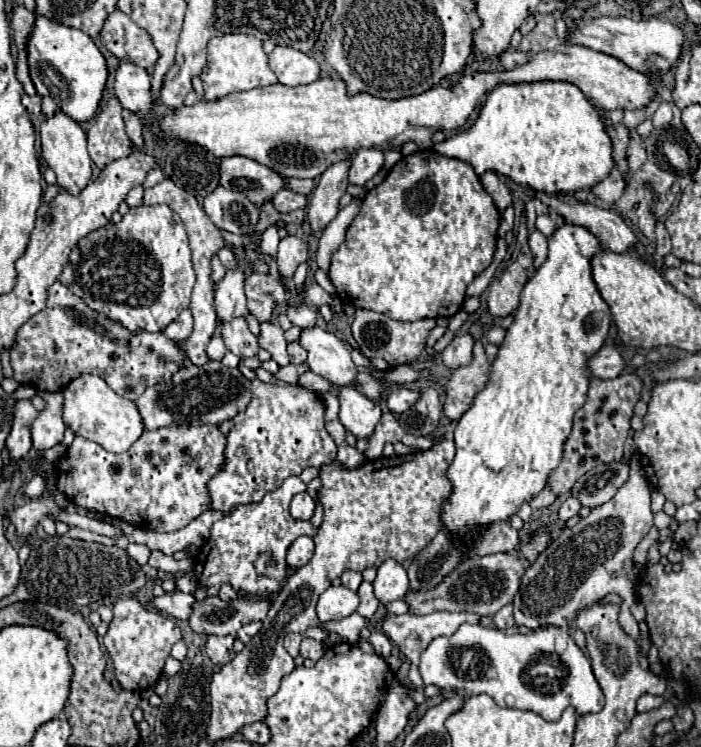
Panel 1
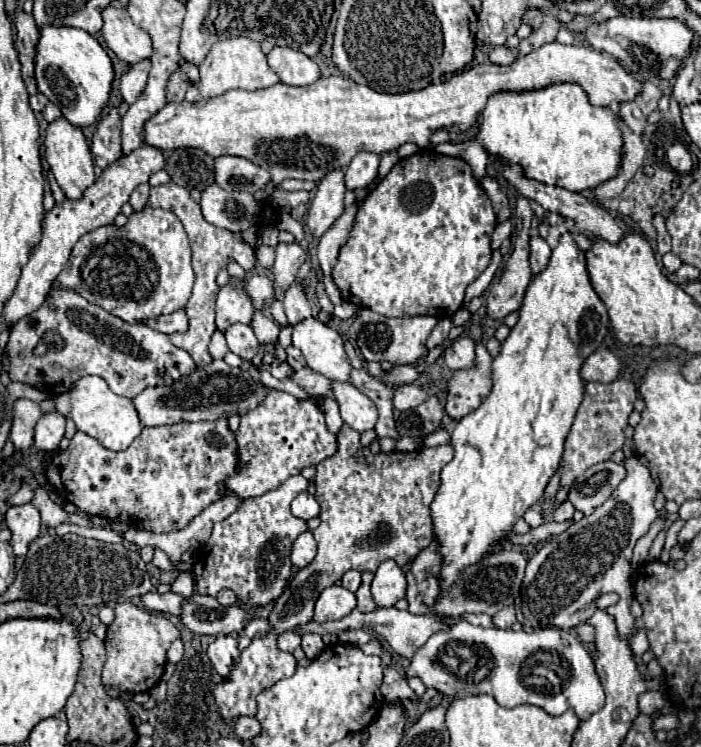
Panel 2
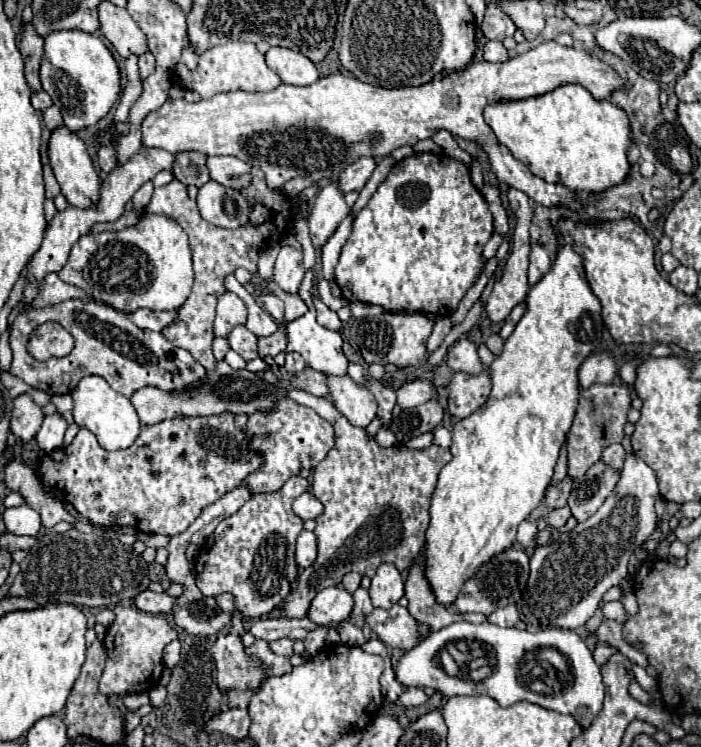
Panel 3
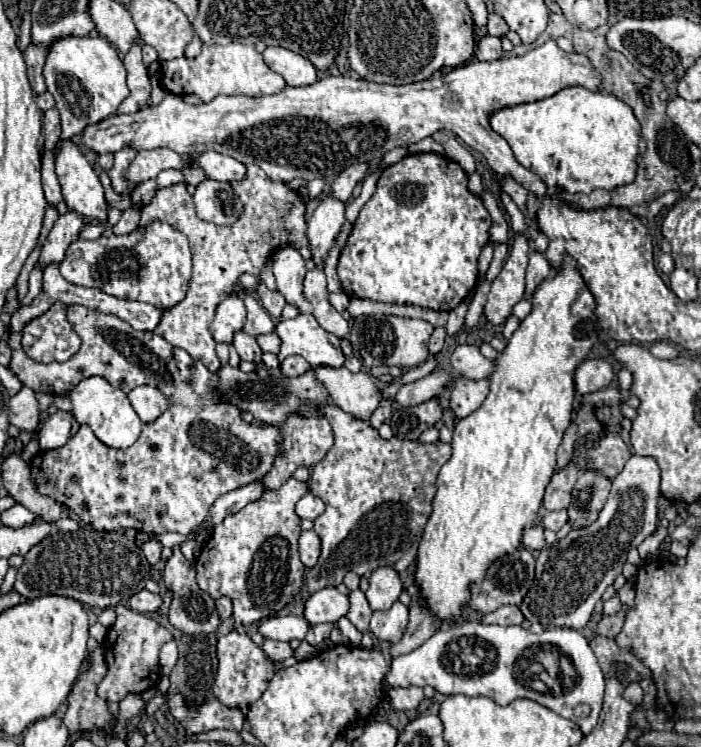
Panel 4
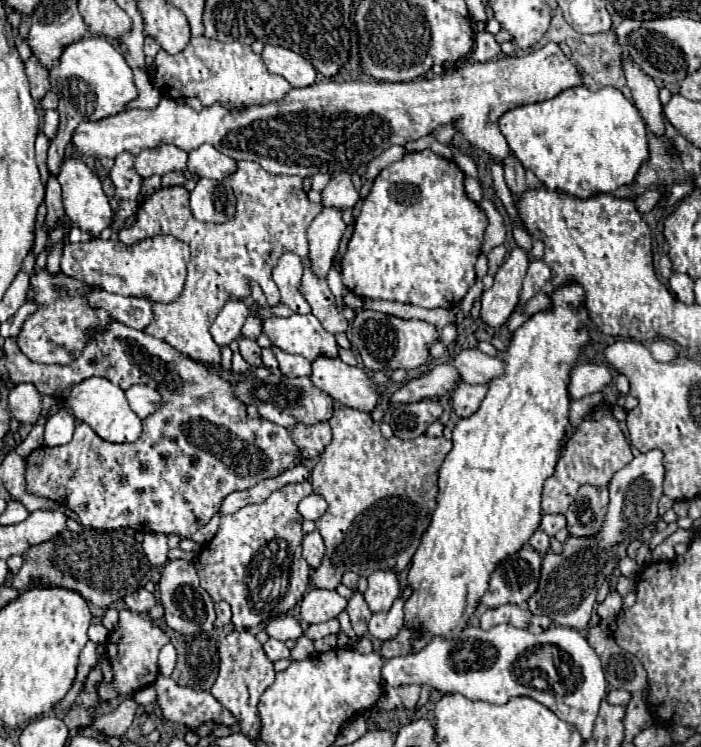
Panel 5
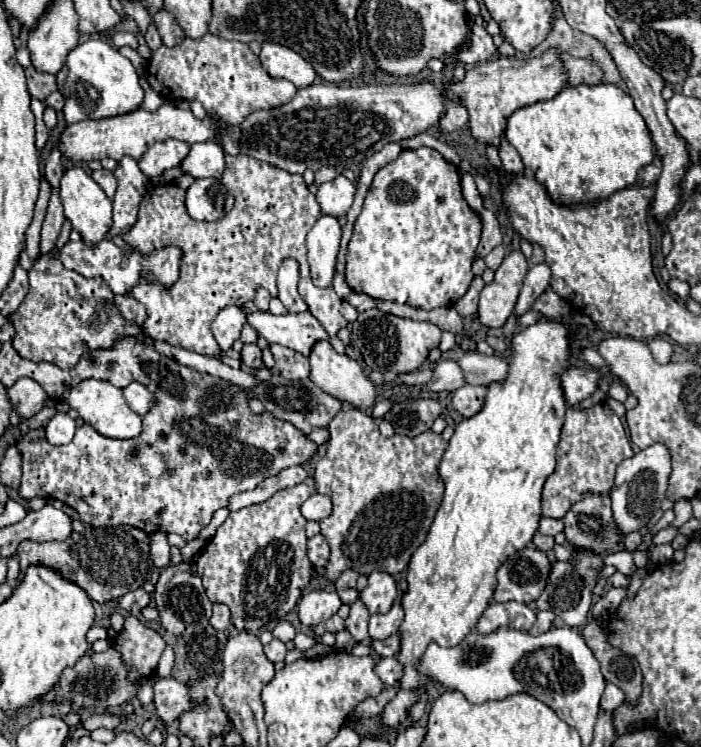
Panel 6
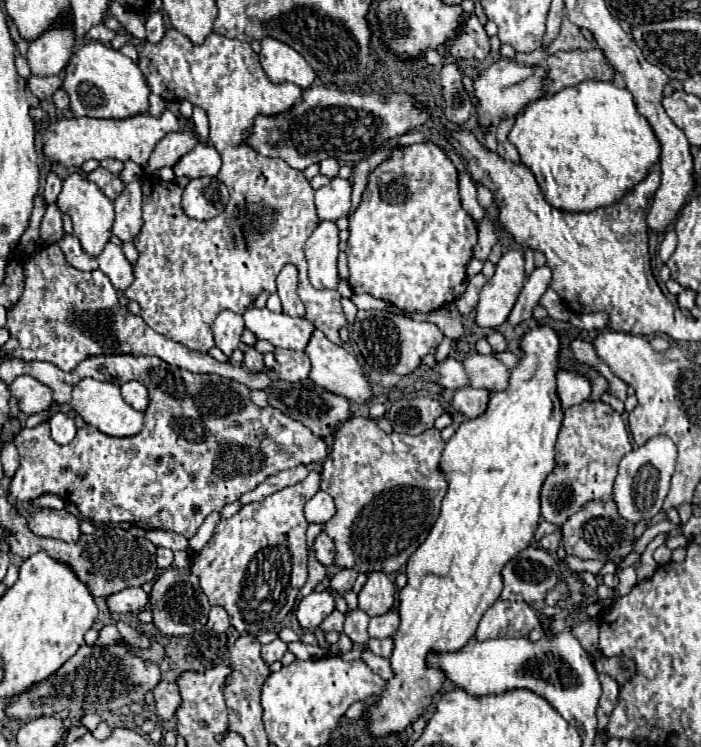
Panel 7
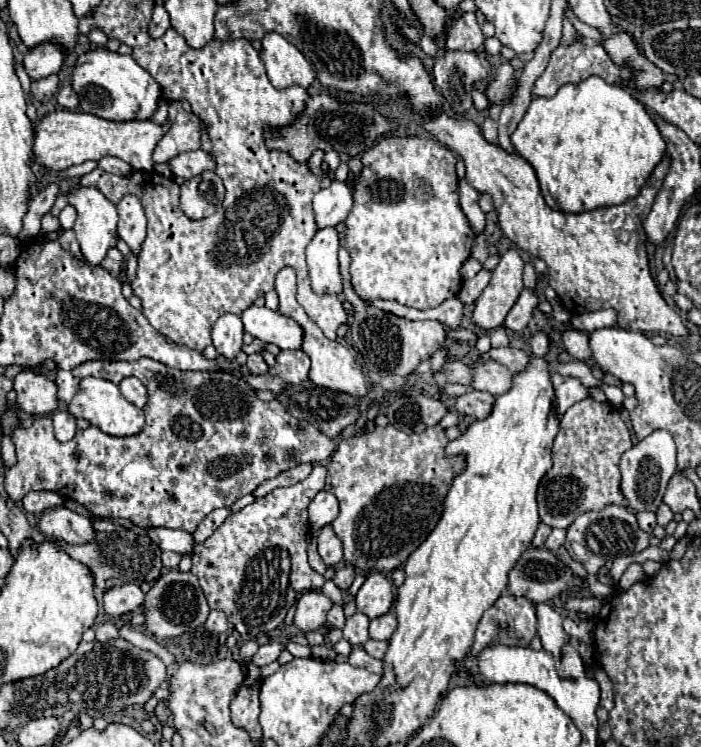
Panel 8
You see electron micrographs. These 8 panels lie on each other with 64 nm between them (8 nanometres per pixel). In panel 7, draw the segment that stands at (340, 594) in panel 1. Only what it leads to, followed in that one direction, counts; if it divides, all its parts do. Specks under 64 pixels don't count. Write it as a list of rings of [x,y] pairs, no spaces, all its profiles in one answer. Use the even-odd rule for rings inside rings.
[[[322,590],[322,592],[310,592],[308,596],[304,596],[298,604],[298,610],[296,610],[296,618],[300,622],[302,628],[306,630],[314,630],[322,624],[322,620],[334,610],[334,598]]]

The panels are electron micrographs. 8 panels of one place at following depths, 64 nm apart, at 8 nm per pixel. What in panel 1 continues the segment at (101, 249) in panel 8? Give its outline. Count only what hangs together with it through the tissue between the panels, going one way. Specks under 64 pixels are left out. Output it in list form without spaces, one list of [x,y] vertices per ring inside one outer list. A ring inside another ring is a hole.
[[[58,112],[46,122],[42,122],[40,138],[42,138],[42,158],[56,172],[58,186],[74,196],[82,192],[82,188],[86,188],[86,184],[92,178],[92,160],[86,150],[86,134],[80,128],[80,124],[70,120],[64,112]]]

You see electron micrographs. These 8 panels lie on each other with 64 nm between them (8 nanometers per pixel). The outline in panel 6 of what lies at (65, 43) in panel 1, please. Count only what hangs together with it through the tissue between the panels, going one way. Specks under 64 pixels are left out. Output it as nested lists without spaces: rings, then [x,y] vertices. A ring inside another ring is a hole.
[[[92,38],[78,44],[58,72],[58,90],[66,98],[64,118],[66,124],[80,120],[98,120],[110,116],[122,116],[140,108],[144,100],[144,90],[138,80],[138,72],[128,58],[124,58],[108,40]],[[54,142],[52,152],[46,160],[46,168],[44,168],[44,176],[50,184],[50,188],[58,188],[60,186],[60,178],[62,178],[62,154],[58,152],[58,144]]]

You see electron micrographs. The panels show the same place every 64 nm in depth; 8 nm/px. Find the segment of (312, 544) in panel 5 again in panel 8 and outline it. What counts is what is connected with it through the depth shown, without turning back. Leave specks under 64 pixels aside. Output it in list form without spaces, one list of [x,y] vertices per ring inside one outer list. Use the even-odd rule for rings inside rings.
[[[330,526],[322,528],[318,534],[318,552],[326,566],[336,566],[342,562],[342,542]]]

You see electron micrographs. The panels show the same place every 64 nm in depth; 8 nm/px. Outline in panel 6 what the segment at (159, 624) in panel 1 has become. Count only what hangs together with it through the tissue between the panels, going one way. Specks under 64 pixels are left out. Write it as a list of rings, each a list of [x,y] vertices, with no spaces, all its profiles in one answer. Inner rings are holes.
[[[126,616],[124,632],[114,638],[114,648],[122,654],[130,668],[130,678],[152,676],[156,672],[158,660],[166,648],[164,638],[148,628],[134,616]]]

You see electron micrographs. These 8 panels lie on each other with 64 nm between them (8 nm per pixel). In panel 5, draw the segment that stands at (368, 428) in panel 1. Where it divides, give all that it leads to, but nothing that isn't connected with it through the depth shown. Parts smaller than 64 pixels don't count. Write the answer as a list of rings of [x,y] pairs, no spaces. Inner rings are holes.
[[[318,356],[312,362],[310,380],[316,388],[348,408],[372,412],[378,404],[376,384],[360,366],[348,366],[340,358]]]

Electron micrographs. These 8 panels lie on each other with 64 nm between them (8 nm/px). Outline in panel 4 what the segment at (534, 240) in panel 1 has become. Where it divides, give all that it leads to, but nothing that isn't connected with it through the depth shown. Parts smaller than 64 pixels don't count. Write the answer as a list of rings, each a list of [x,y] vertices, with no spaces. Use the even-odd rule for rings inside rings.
[[[532,250],[528,270],[526,270],[526,292],[524,292],[526,298],[530,298],[534,294],[534,290],[538,288],[538,284],[542,280],[546,280],[550,274],[552,274],[552,268],[550,268],[548,260],[544,258],[544,254]]]

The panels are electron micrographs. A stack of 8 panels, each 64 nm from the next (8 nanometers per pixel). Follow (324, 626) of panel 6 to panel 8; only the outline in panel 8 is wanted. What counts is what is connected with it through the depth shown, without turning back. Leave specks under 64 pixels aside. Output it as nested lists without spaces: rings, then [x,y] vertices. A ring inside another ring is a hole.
[[[334,604],[328,612],[328,622],[326,626],[334,626],[334,628],[344,628],[344,612],[340,604]]]

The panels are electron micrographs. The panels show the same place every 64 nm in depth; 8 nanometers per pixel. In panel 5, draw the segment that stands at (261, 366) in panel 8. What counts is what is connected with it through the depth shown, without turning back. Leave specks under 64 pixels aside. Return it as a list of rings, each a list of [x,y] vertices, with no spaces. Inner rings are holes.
[[[238,338],[238,344],[240,344],[240,354],[242,354],[242,358],[250,364],[250,368],[258,368],[258,366],[262,366],[260,346],[258,346],[254,340]]]

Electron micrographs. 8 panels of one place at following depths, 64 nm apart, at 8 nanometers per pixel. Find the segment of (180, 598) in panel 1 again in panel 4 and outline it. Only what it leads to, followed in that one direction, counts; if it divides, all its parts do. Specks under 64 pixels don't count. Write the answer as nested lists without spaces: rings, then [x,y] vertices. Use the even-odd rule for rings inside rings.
[[[140,590],[138,594],[134,594],[130,600],[128,600],[130,608],[136,610],[136,612],[142,612],[142,614],[154,614],[160,604],[162,604],[162,598],[160,594],[152,594],[148,590]]]

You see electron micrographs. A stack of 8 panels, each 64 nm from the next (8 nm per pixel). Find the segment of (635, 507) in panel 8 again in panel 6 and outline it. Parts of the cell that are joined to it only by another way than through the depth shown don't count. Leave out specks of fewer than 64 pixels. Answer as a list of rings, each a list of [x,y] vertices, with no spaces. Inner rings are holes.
[[[652,444],[650,448],[638,450],[632,458],[626,458],[618,466],[610,498],[612,498],[614,520],[622,534],[630,534],[632,530],[646,528],[646,524],[650,522],[650,518],[666,498],[670,468],[672,468],[670,450],[664,444]]]

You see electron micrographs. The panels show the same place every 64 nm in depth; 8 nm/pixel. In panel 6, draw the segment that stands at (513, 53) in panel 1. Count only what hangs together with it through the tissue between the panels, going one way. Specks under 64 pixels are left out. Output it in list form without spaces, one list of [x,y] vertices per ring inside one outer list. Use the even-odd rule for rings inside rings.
[[[474,22],[470,28],[468,42],[456,52],[456,58],[466,64],[486,62],[496,52],[496,46],[492,44],[492,36],[486,32],[482,22]]]

